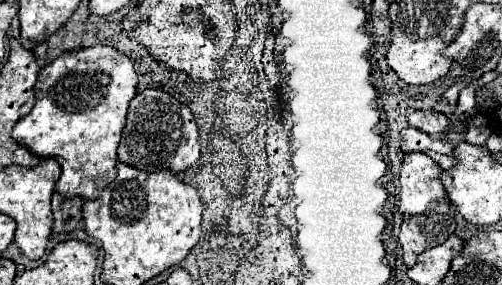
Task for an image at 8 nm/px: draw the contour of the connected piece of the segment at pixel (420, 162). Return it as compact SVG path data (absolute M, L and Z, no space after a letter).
M406 154L400 170L400 214L424 214L432 202L444 200L446 190L440 182L440 174L440 166L428 154Z

